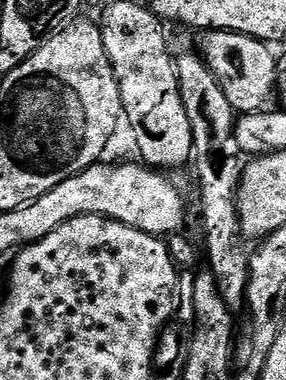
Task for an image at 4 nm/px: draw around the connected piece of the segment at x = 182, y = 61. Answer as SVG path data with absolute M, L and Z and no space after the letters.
M195 52L183 53L177 55L174 60L175 75L178 77L178 89L181 93L181 101L185 105L185 113L189 117L189 125L193 133L193 141L195 150L194 158L199 159L199 163L203 168L200 169L199 183L203 186L203 195L207 198L207 204L203 207L203 227L207 230L207 259L209 262L209 270L214 273L216 281L219 283L219 292L225 301L227 308L232 313L239 313L244 310L247 302L247 260L248 256L243 255L243 247L239 244L241 240L241 232L239 229L238 212L235 210L235 196L237 194L234 184L227 179L223 179L223 174L227 171L227 163L223 159L219 159L216 163L211 163L210 155L214 153L214 143L223 143L232 138L237 112L229 105L229 100L225 98L225 93L221 93L221 85L212 75L212 71L208 69L206 63Z

